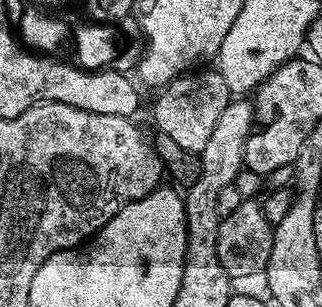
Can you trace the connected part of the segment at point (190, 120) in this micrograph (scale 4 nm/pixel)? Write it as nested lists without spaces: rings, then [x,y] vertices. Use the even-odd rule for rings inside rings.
[[[217,70],[197,72],[176,77],[155,95],[159,96],[154,100],[154,124],[158,132],[168,134],[168,138],[184,146],[184,150],[201,154],[204,146],[208,146],[208,137],[216,127],[220,114],[224,114],[224,106],[230,104],[232,94],[228,90],[228,82],[224,82]]]

